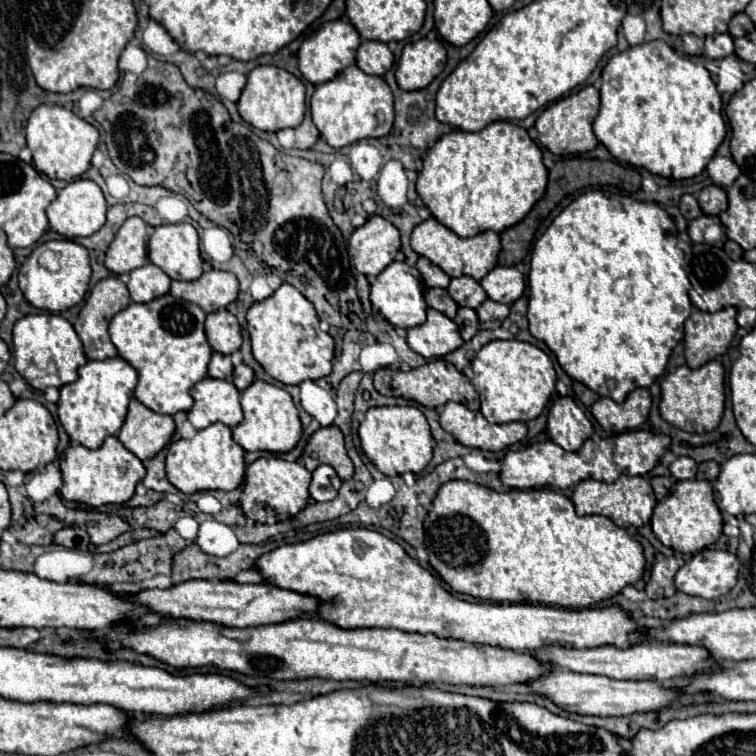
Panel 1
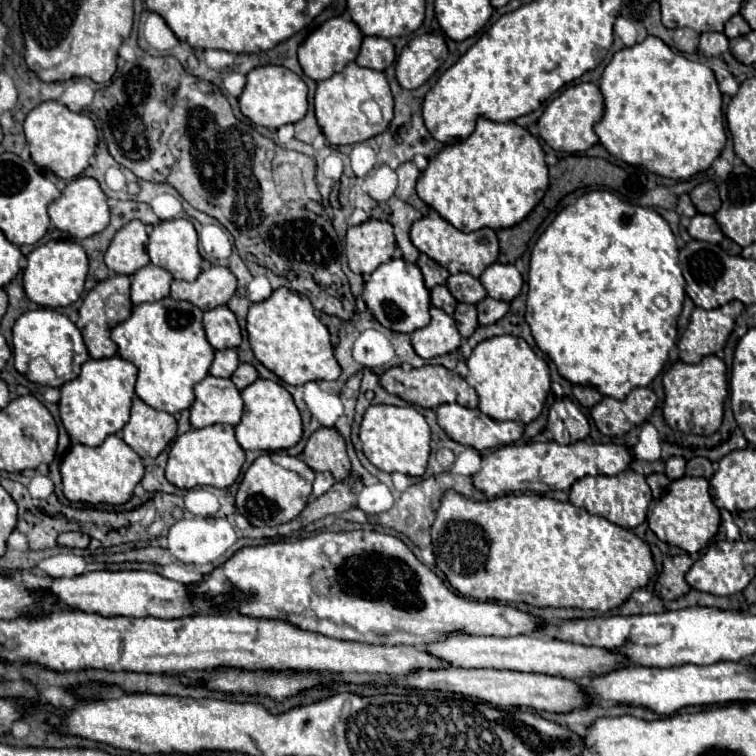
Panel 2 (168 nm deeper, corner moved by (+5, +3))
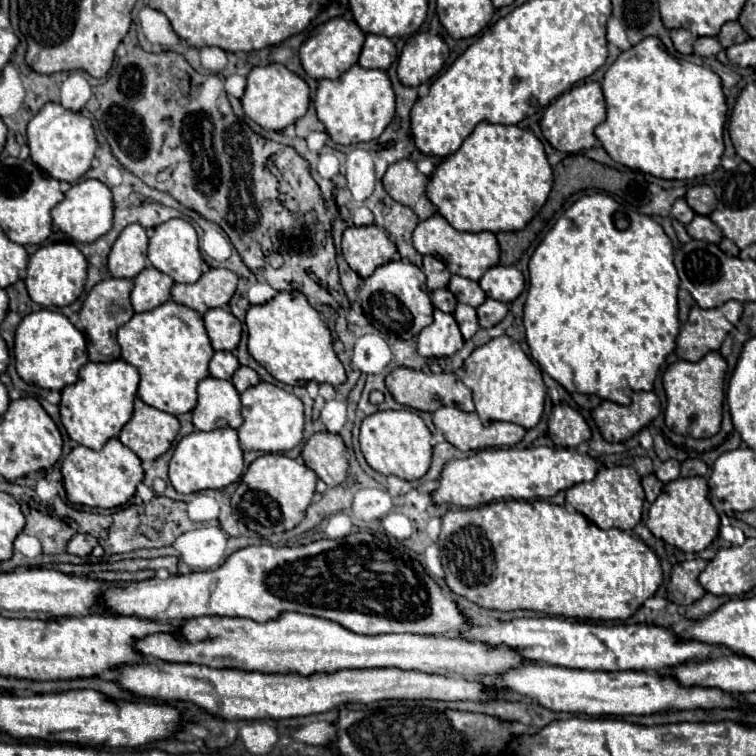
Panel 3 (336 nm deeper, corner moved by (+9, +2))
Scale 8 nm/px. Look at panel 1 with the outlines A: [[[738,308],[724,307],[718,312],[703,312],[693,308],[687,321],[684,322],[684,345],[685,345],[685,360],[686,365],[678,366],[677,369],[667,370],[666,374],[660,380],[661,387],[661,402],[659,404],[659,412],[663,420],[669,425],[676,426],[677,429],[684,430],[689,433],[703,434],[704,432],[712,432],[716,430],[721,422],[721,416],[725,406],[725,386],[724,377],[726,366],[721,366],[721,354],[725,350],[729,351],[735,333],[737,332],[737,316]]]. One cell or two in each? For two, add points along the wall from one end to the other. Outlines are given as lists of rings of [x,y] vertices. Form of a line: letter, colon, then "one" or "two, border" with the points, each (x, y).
A: two, border (718, 360), (714, 358), (696, 368), (686, 365)

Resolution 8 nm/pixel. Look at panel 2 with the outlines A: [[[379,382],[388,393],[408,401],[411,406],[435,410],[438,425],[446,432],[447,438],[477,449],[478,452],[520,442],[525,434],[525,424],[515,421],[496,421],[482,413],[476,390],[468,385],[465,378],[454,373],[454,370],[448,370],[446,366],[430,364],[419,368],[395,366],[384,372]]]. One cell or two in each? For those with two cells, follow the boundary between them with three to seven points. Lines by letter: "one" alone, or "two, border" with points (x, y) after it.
A: two, border (478, 408), (469, 408), (457, 402), (445, 402), (440, 404), (435, 410)

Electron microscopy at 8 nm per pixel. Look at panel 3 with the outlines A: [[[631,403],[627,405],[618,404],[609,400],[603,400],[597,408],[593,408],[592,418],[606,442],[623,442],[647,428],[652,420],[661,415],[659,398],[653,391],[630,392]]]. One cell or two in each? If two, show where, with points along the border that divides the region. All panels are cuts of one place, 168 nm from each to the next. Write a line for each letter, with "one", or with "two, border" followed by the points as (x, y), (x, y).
A: one

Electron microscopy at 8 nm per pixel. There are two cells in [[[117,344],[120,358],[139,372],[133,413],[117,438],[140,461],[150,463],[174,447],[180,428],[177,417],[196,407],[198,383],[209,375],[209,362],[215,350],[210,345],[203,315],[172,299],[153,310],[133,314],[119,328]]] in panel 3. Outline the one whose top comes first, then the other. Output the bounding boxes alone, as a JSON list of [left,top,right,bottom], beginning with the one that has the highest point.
[[117,299,215,417],[117,397,179,463]]

